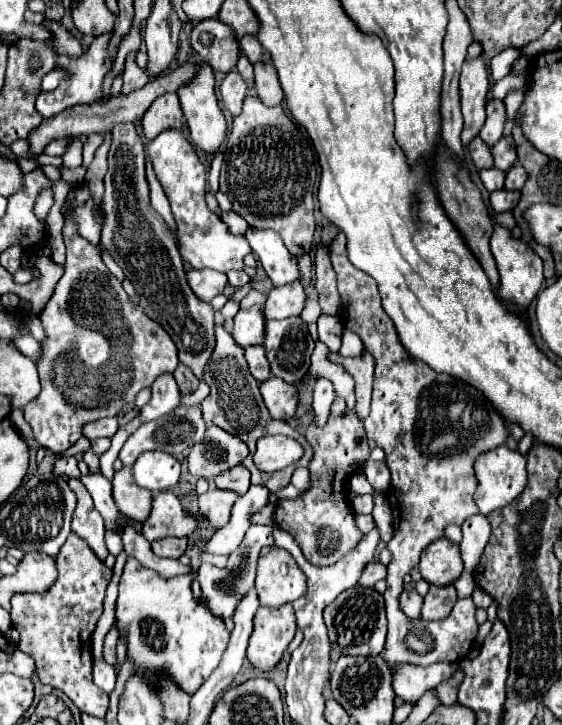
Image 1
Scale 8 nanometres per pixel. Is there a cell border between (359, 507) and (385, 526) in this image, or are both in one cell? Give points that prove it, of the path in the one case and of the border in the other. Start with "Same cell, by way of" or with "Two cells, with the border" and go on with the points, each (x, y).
Two cells, with the border (372, 495), (374, 497), (375, 503), (375, 507), (373, 508), (372, 514)

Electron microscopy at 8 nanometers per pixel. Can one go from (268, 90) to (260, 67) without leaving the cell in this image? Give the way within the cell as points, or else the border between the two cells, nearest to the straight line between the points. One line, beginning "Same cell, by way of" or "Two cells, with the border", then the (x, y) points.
Same cell, by way of (269, 78)

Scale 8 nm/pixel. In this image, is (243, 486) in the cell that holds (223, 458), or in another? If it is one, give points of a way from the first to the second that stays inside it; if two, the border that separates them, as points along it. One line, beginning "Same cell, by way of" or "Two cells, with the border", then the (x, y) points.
Two cells, with the border (211, 481), (215, 476), (219, 476), (224, 471), (243, 463)

